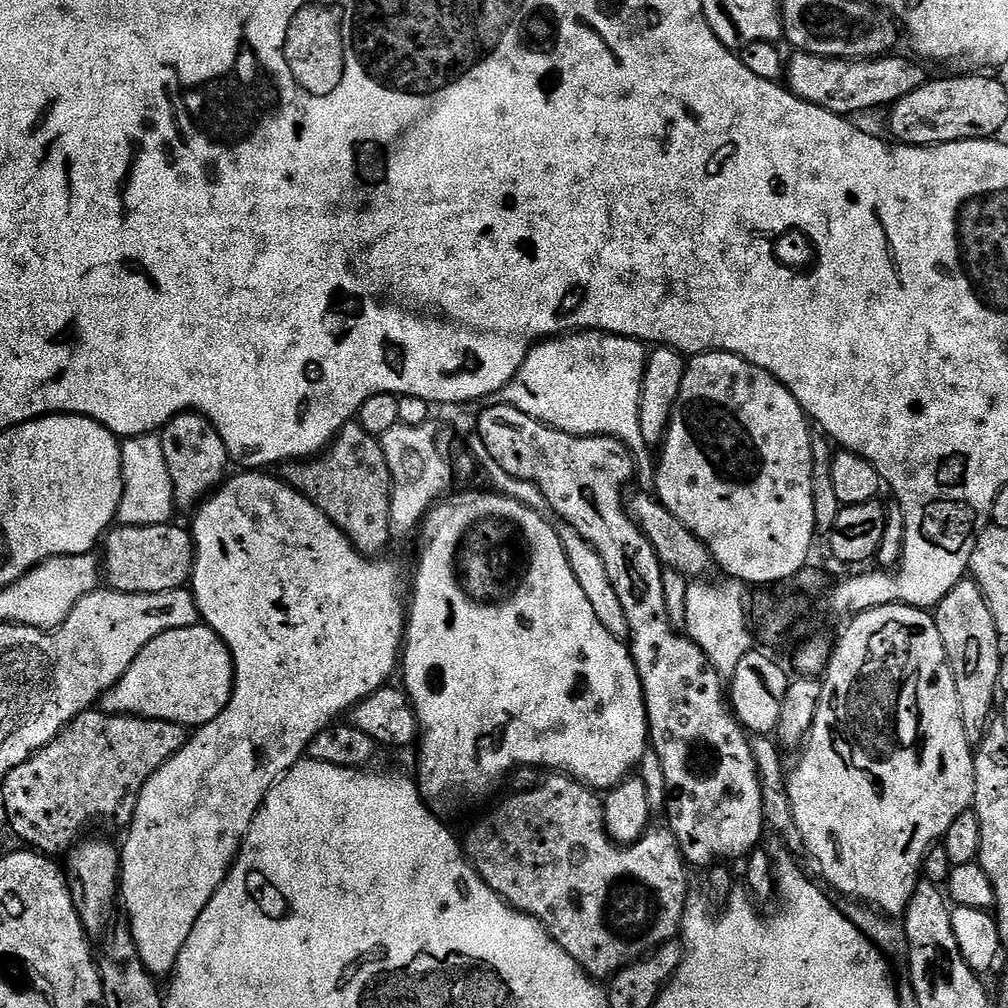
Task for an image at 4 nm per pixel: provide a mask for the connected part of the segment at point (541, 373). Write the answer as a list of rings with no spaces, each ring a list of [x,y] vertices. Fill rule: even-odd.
[[[577,332],[575,334],[565,334],[555,338],[549,338],[539,341],[532,345],[528,356],[522,362],[522,366],[518,370],[518,374],[504,389],[498,394],[499,403],[506,406],[514,406],[514,410],[522,410],[522,414],[526,414],[530,418],[534,418],[538,422],[542,422],[548,428],[557,428],[566,434],[574,434],[575,436],[609,436],[615,440],[620,440],[623,444],[629,446],[643,445],[642,434],[639,430],[639,410],[640,399],[643,394],[643,376],[647,368],[648,355],[645,345],[639,340],[631,340],[625,336],[612,336],[609,332]]]

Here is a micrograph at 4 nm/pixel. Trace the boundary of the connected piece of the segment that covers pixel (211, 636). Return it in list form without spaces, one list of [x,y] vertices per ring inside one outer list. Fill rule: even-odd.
[[[201,622],[182,630],[158,634],[130,662],[130,670],[109,690],[102,701],[105,712],[125,716],[145,716],[148,720],[165,720],[185,726],[208,724],[232,697],[234,669],[230,650],[218,634]]]

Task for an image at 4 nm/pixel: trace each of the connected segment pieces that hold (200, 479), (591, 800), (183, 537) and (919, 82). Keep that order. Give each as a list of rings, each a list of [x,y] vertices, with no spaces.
[[[180,413],[160,432],[160,441],[169,467],[171,494],[175,507],[191,513],[209,494],[216,491],[230,468],[228,451],[217,428],[200,413]]]
[[[567,774],[549,776],[552,777],[549,780],[542,781],[537,788],[510,797],[505,804],[498,805],[488,817],[482,819],[466,838],[463,837],[464,855],[479,876],[483,878],[483,881],[495,893],[498,893],[516,911],[523,912],[524,915],[528,915],[543,924],[551,934],[552,941],[558,946],[562,946],[562,950],[566,950],[566,954],[570,954],[570,958],[574,958],[574,962],[583,972],[597,982],[604,982],[615,976],[616,973],[621,972],[626,965],[634,963],[635,960],[643,960],[648,953],[655,952],[663,944],[675,941],[681,935],[684,909],[688,907],[690,899],[687,872],[689,869],[686,867],[684,855],[680,852],[680,847],[671,828],[667,826],[653,827],[645,832],[643,838],[638,842],[627,846],[618,845],[609,838],[605,830],[604,805],[601,797],[593,789],[588,788],[585,784],[579,784]]]
[[[169,522],[149,527],[118,526],[105,539],[104,576],[113,591],[160,593],[185,587],[191,579],[195,544],[191,533]]]
[[[799,50],[791,54],[793,56],[789,55],[786,60],[788,91],[795,94],[799,100],[845,118],[855,117],[855,112],[868,112],[871,108],[887,109],[897,104],[906,94],[918,90],[930,76],[923,63],[915,59],[903,60],[896,55],[870,60],[839,60]]]

